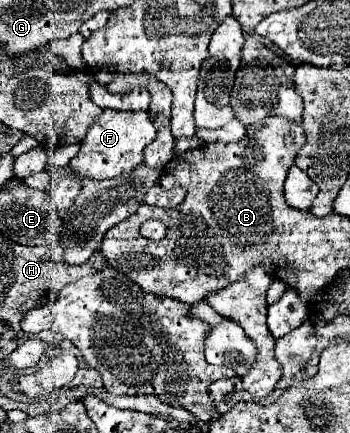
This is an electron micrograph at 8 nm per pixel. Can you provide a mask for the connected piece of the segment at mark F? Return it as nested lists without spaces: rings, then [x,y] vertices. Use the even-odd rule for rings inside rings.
[[[104,108],[98,120],[88,128],[86,138],[80,142],[80,152],[70,160],[70,168],[94,180],[108,180],[120,174],[132,172],[142,162],[142,150],[156,136],[154,122],[146,112],[120,112],[112,108]]]

